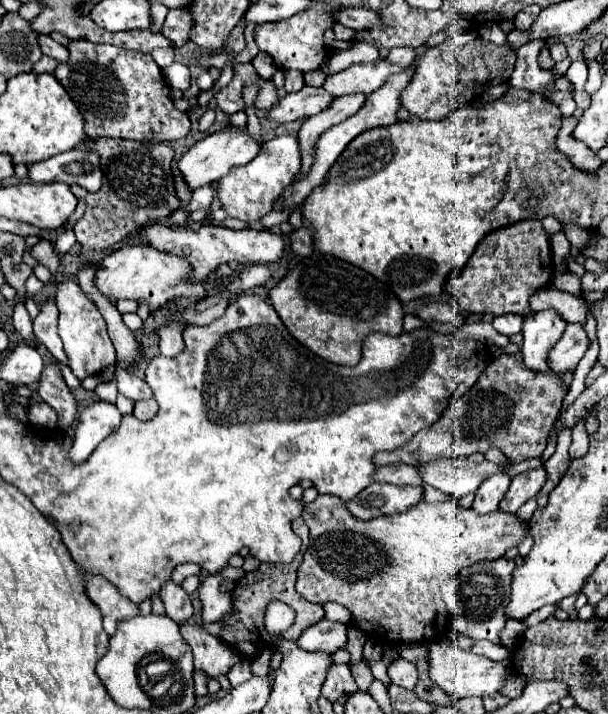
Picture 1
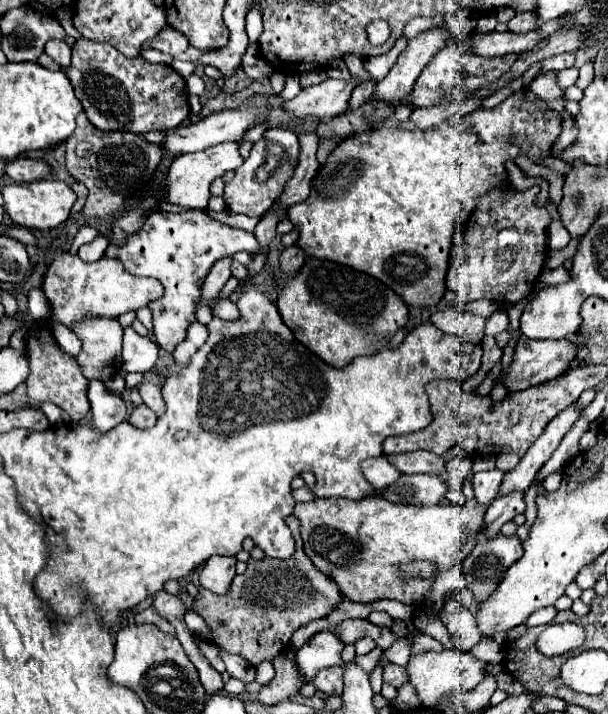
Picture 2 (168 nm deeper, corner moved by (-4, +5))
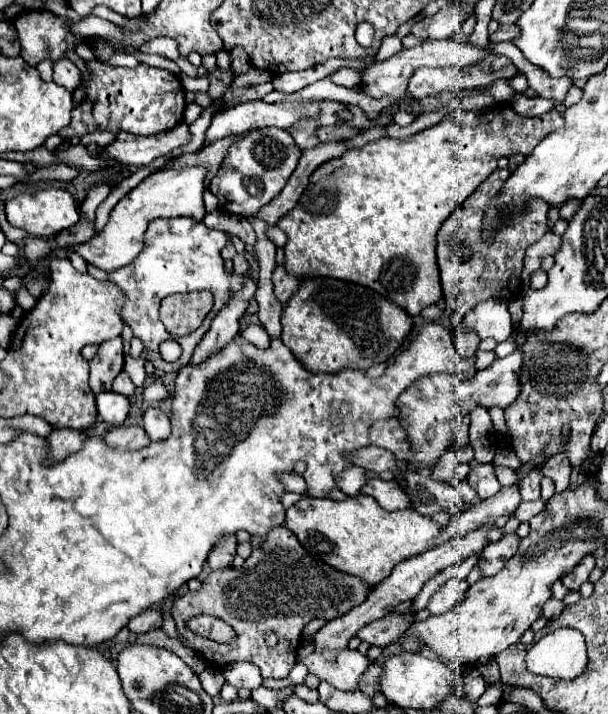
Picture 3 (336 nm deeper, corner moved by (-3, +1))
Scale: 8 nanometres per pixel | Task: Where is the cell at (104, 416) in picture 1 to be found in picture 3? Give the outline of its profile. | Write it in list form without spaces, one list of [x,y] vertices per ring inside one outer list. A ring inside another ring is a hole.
[[[101,392],[97,394],[97,412],[103,422],[121,426],[129,414],[129,400],[117,392]]]

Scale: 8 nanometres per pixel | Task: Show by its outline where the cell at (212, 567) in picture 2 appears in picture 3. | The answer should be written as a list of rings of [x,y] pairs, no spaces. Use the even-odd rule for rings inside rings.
[[[235,536],[233,538],[223,538],[223,542],[219,542],[219,546],[215,546],[215,550],[209,554],[207,564],[211,570],[223,570],[229,568],[233,558],[235,558]]]

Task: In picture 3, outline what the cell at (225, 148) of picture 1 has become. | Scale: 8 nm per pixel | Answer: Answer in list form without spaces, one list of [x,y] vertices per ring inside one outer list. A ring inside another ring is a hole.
[[[187,166],[187,168],[173,168],[173,170],[157,170],[147,176],[137,188],[133,188],[125,198],[117,202],[111,210],[111,218],[101,234],[95,234],[89,242],[79,244],[75,250],[89,262],[99,266],[101,270],[115,270],[121,266],[131,264],[137,254],[143,250],[143,234],[147,224],[155,218],[173,218],[173,216],[189,216],[195,220],[203,220],[205,204],[203,204],[203,180],[207,176],[205,166]]]

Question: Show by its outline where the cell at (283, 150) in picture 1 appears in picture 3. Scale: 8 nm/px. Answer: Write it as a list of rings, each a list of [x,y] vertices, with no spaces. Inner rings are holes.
[[[281,128],[255,130],[243,140],[235,142],[227,152],[221,170],[211,182],[211,192],[219,198],[219,210],[243,218],[257,214],[283,190],[289,176],[297,168],[299,156],[301,150],[295,146],[293,136]]]

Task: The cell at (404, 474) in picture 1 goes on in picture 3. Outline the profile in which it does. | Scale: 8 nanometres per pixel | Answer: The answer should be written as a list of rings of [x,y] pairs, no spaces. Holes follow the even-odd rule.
[[[349,466],[347,470],[343,470],[343,474],[339,474],[337,478],[337,488],[341,488],[347,496],[355,496],[359,494],[359,490],[363,488],[363,484],[369,480],[367,470],[361,466]]]

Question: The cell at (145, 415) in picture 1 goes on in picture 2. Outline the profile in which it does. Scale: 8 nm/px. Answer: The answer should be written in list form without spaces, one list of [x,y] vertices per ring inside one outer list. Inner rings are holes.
[[[140,404],[138,408],[134,408],[134,412],[130,414],[130,418],[128,418],[128,422],[130,424],[134,424],[136,428],[152,428],[154,424],[156,424],[156,414],[146,406],[146,404]]]

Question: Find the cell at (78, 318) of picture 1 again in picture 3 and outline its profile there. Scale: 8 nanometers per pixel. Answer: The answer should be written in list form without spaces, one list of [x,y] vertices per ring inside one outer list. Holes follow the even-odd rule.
[[[118,336],[99,344],[97,354],[89,360],[89,384],[95,394],[111,390],[115,376],[123,370],[123,339]]]

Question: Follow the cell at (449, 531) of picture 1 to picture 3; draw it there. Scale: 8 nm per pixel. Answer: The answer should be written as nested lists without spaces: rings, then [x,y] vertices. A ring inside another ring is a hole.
[[[363,494],[343,502],[303,496],[301,502],[287,508],[285,526],[315,558],[345,574],[361,578],[371,588],[383,582],[395,564],[431,550],[433,540],[443,530],[443,526],[439,526],[431,516],[423,516],[413,508],[387,512],[375,502],[375,498]]]

